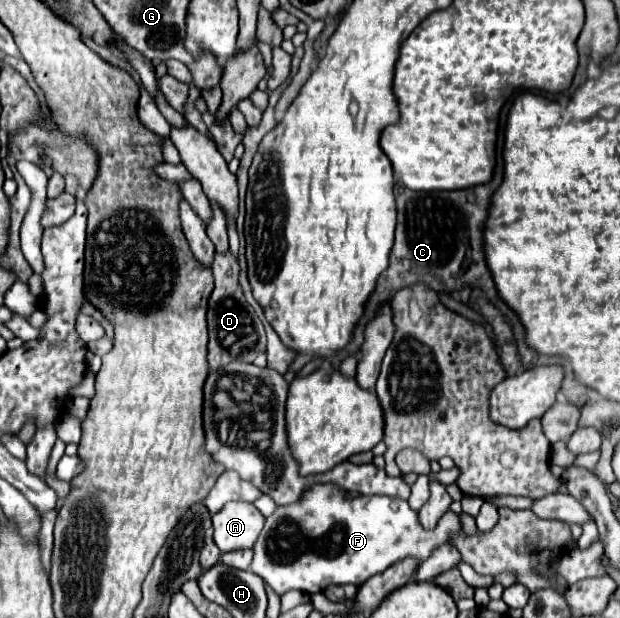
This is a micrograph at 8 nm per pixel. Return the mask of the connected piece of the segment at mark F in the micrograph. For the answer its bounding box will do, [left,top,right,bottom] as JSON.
[249,484,461,596]

